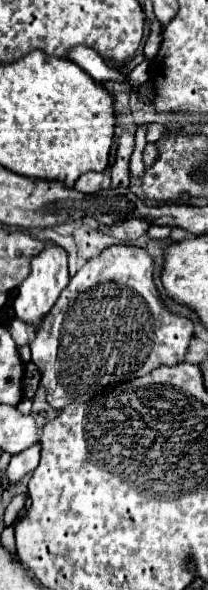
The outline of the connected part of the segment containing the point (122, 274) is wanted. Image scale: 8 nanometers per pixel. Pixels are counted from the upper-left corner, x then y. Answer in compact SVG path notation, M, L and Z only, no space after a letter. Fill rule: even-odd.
M116 245L104 249L98 257L86 261L78 269L78 273L70 279L52 311L44 317L40 331L36 331L34 341L30 343L30 349L32 363L42 375L46 401L56 411L60 411L70 403L90 401L110 385L130 381L132 377L142 377L162 365L182 363L192 335L192 323L164 307L152 279L150 255L140 247Z

